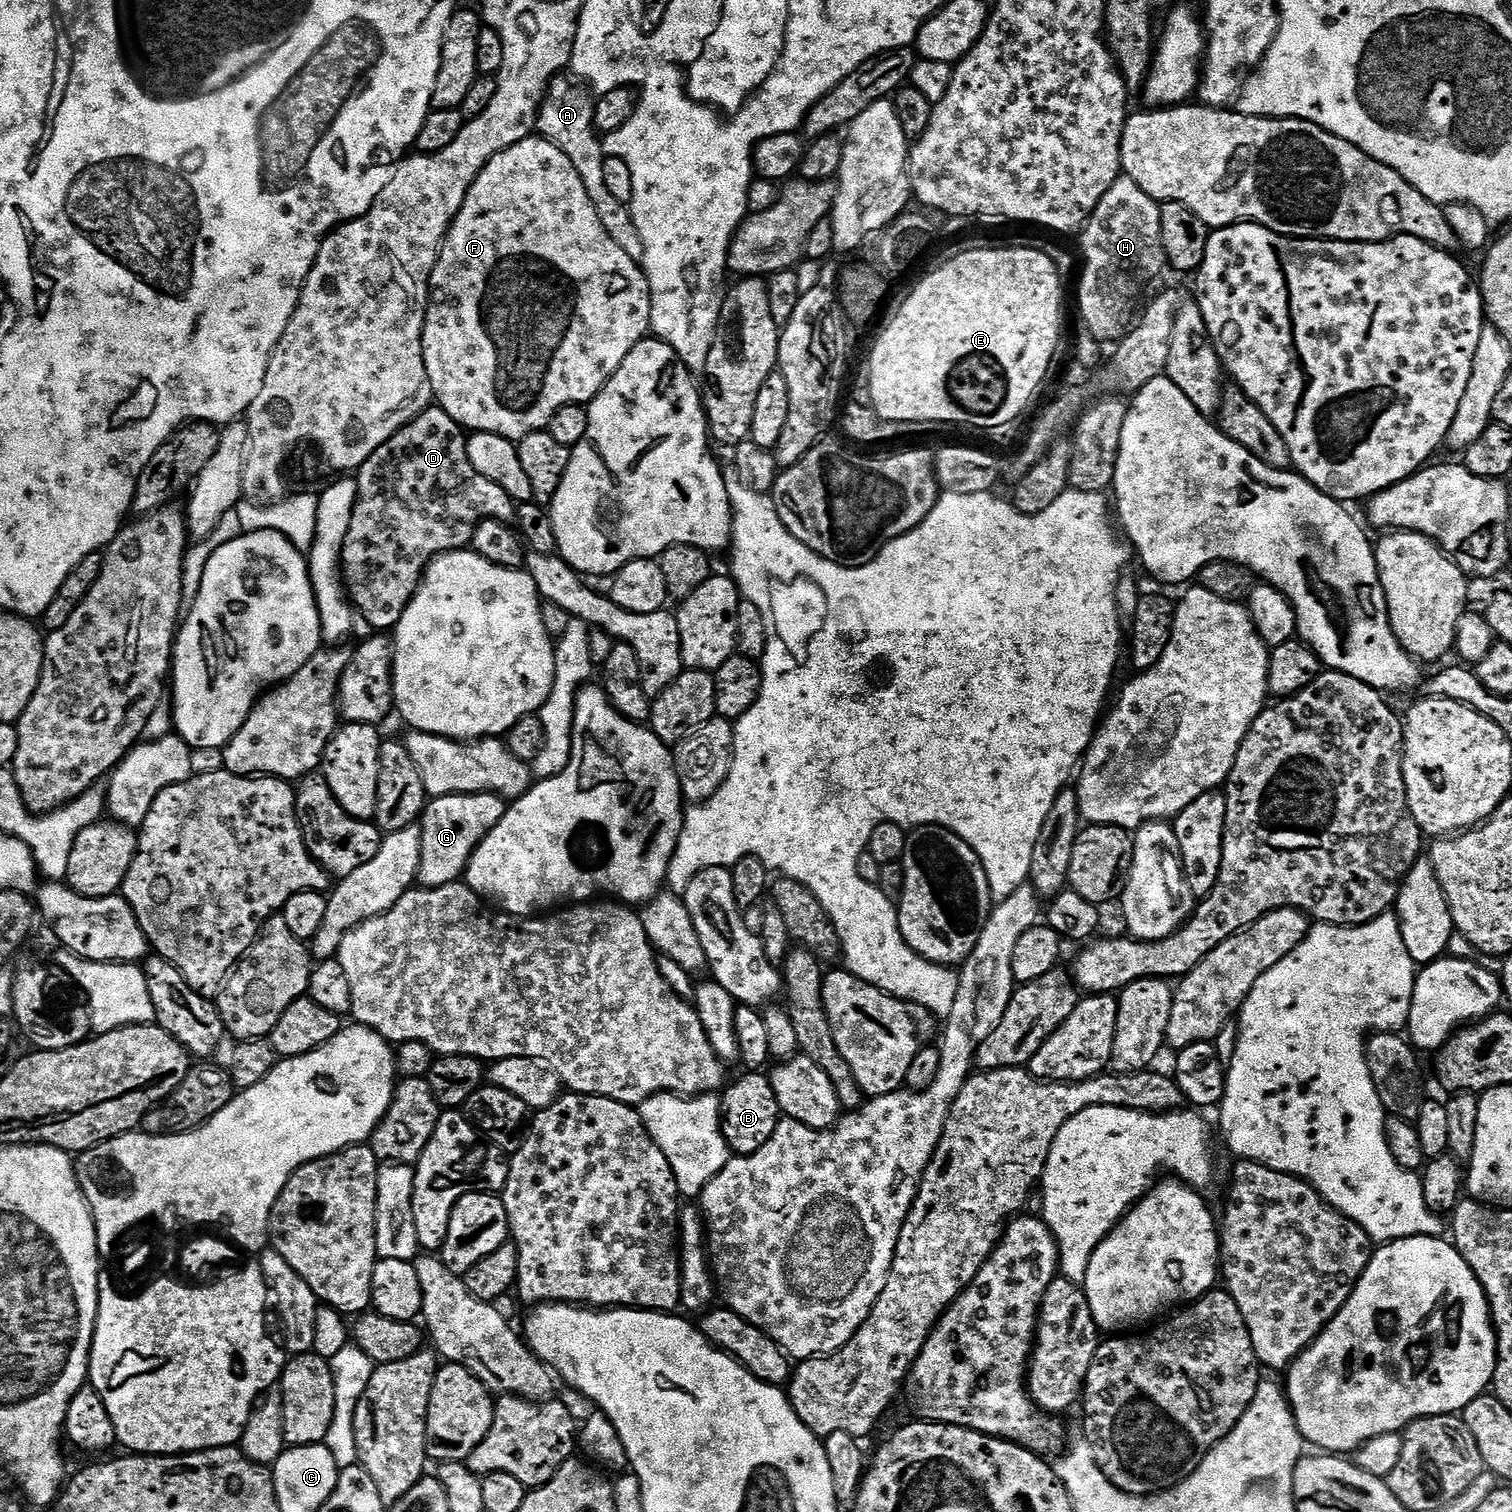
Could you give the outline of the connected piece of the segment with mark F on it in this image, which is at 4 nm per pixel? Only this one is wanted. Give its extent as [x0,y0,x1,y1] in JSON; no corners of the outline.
[422,134,652,442]

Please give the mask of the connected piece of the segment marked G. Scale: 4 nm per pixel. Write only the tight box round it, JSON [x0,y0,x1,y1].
[418,792,506,888]

